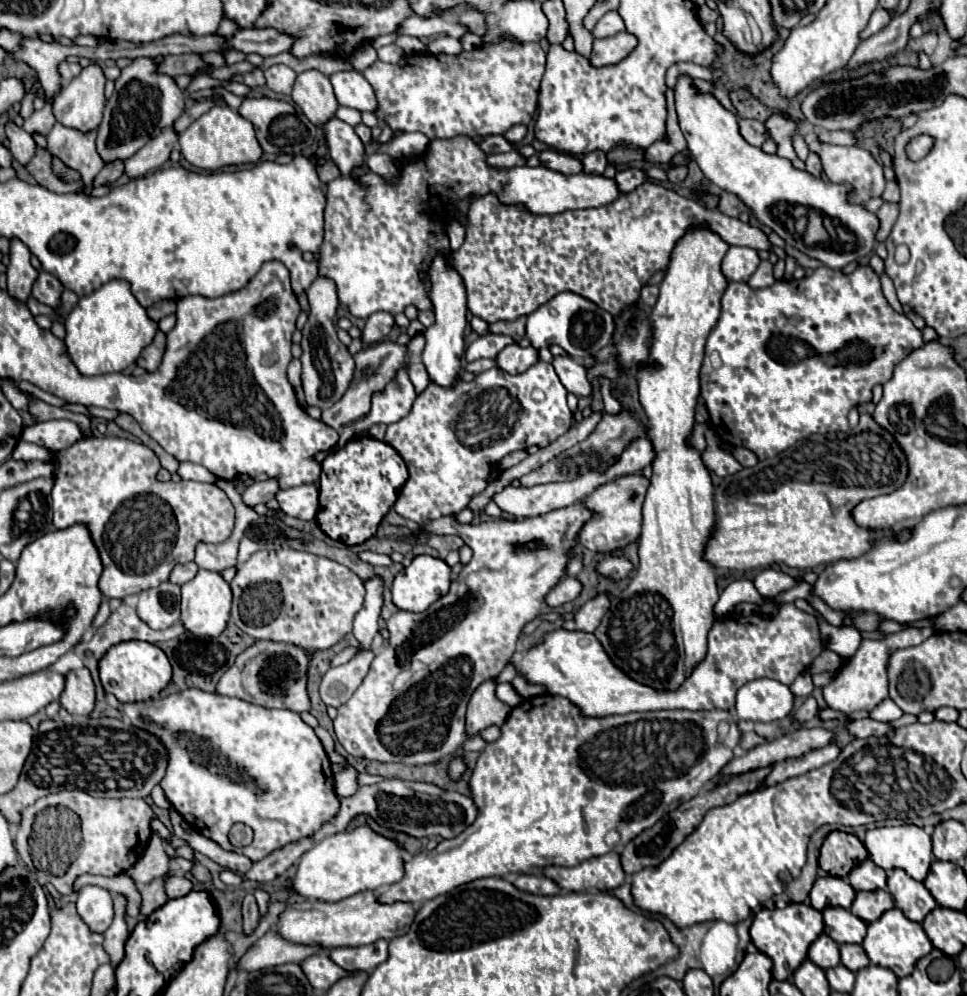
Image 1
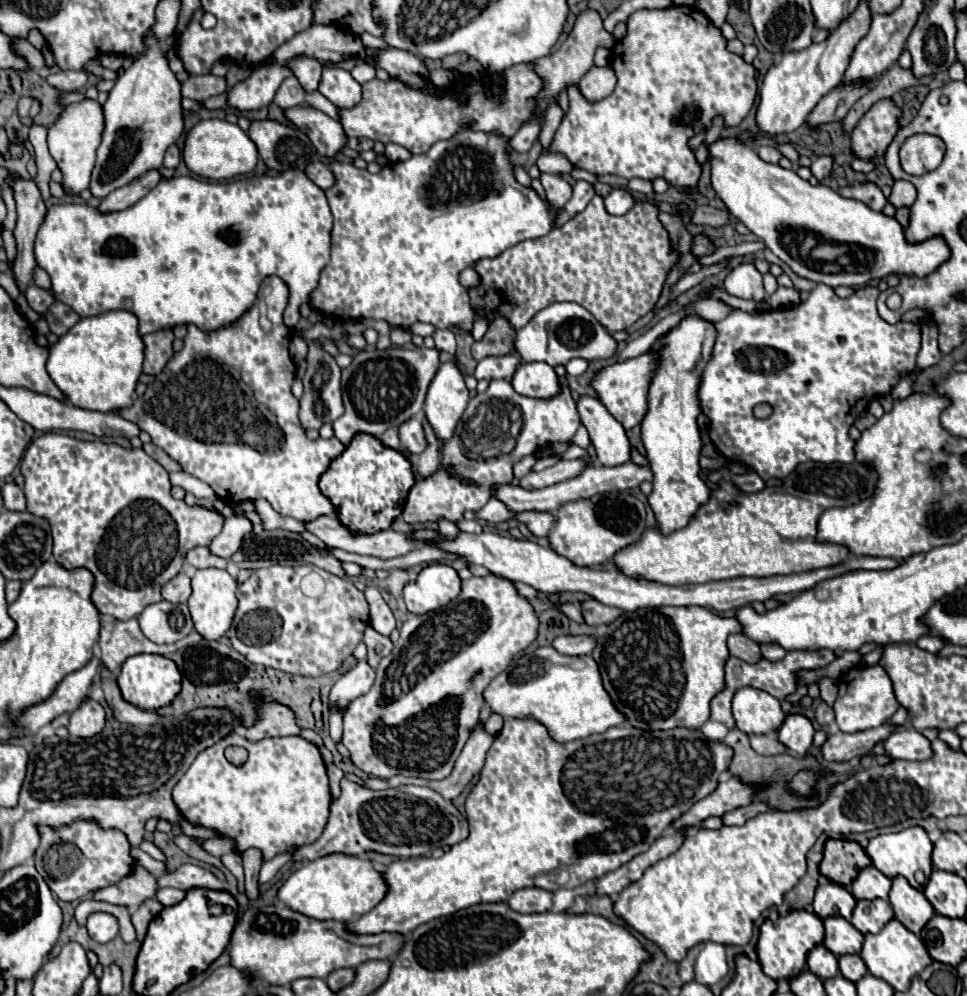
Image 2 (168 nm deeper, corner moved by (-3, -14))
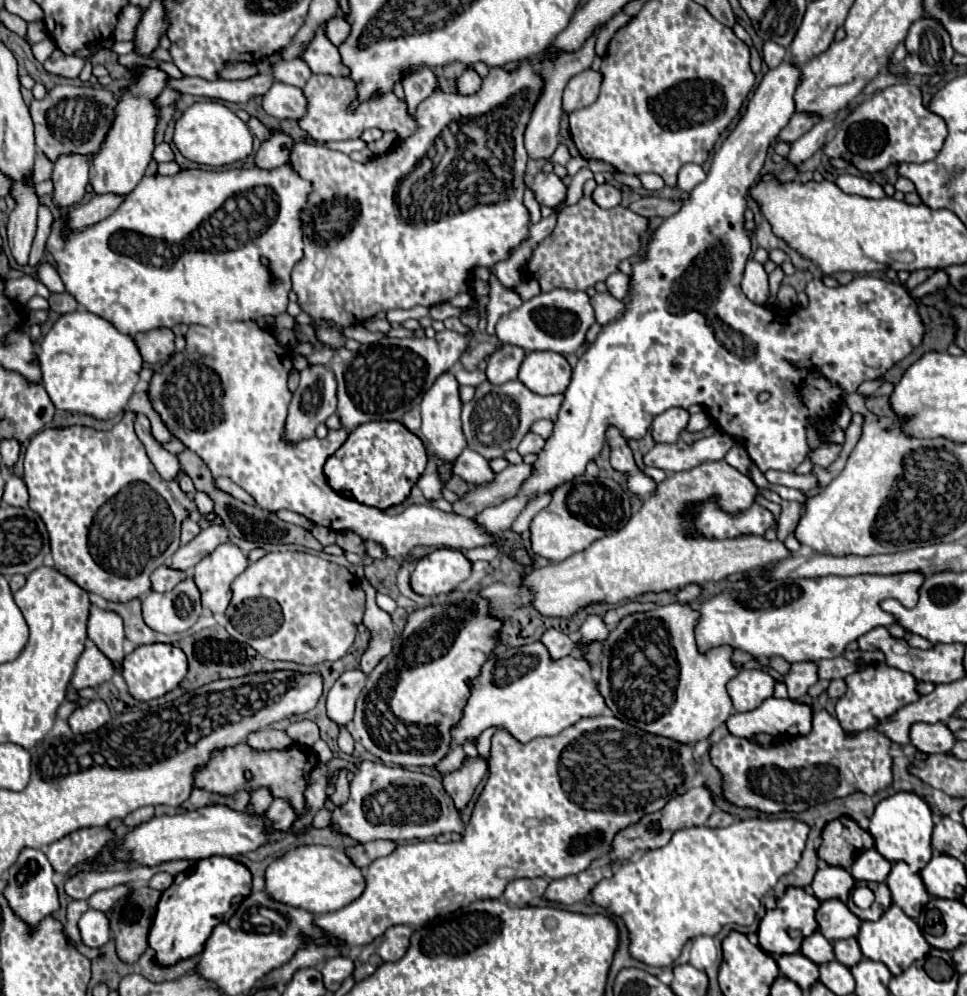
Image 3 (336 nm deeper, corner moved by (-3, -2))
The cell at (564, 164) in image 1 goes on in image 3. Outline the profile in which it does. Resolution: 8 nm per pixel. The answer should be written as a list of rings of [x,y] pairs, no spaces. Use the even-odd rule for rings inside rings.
[[[538,173],[534,177],[532,189],[534,189],[540,205],[548,205],[552,209],[558,207],[562,203],[562,199],[566,197],[566,185],[562,183],[562,179],[556,173]]]

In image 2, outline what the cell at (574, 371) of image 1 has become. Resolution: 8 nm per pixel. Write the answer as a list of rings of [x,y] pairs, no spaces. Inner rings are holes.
[[[580,397],[578,413],[584,427],[590,433],[590,441],[596,449],[598,461],[604,467],[618,467],[632,459],[632,445],[624,427],[608,415],[606,407],[594,397]]]

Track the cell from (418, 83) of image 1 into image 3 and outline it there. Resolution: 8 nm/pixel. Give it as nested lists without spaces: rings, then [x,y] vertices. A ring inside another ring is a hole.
[[[312,75],[308,85],[304,87],[304,95],[308,99],[308,111],[298,125],[310,133],[316,141],[340,141],[340,139],[358,139],[360,133],[368,127],[376,127],[380,131],[394,131],[400,139],[406,139],[416,131],[416,117],[408,113],[406,101],[398,99],[392,91],[388,95],[376,95],[376,99],[368,99],[360,103],[354,111],[348,111],[352,101],[356,99],[356,83],[346,77],[330,77],[330,75]]]

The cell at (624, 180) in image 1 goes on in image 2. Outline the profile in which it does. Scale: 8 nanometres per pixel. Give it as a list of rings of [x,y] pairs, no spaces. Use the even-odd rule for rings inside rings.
[[[612,189],[606,197],[604,197],[604,207],[610,215],[624,215],[632,209],[634,199],[630,197],[628,191],[624,189]]]

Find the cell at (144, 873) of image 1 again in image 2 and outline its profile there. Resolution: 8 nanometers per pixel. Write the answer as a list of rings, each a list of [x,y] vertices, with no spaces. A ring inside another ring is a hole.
[[[140,865],[134,867],[134,871],[124,877],[120,883],[104,887],[94,893],[96,901],[106,901],[112,905],[122,905],[122,907],[138,907],[146,899],[152,899],[156,895],[156,879]]]

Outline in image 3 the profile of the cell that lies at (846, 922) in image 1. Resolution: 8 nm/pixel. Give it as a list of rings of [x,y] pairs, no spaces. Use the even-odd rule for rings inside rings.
[[[838,899],[824,901],[816,911],[816,921],[818,931],[832,943],[856,937],[860,931],[860,919]]]

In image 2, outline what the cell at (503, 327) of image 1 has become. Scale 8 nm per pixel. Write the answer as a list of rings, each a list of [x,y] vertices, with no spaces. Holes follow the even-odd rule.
[[[496,317],[488,325],[486,335],[480,341],[474,341],[472,357],[476,361],[480,361],[484,357],[498,357],[498,355],[516,353],[516,351],[512,351],[514,335],[516,335],[516,329],[510,325],[510,321],[506,317]]]

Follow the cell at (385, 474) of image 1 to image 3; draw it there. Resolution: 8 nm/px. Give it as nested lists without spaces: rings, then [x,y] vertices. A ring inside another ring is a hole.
[[[372,421],[358,425],[348,435],[346,443],[328,457],[324,475],[336,493],[386,511],[408,497],[410,489],[424,473],[426,463],[428,455],[422,441],[404,425],[398,421]]]

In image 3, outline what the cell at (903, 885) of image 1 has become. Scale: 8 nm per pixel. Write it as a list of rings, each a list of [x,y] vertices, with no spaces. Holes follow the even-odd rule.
[[[898,861],[892,865],[892,871],[890,871],[886,883],[890,887],[892,901],[906,915],[918,917],[920,911],[924,909],[924,905],[930,901],[930,895],[924,887],[920,875],[912,873],[904,861]]]

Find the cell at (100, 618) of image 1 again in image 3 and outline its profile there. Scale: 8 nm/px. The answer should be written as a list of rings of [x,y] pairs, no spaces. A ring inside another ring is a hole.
[[[88,641],[86,649],[82,651],[70,687],[78,689],[86,689],[86,687],[98,687],[104,681],[110,681],[114,675],[114,667],[112,663],[98,651],[98,647],[94,643]]]

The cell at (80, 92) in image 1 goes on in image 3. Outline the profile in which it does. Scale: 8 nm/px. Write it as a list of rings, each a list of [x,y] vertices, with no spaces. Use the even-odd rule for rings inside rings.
[[[68,153],[60,155],[54,163],[54,203],[58,203],[62,209],[72,207],[84,197],[84,189],[88,183],[88,155],[80,153]]]

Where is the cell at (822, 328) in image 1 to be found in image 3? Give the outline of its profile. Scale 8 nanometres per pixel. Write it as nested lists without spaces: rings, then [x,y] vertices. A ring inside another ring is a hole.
[[[782,61],[764,75],[748,101],[746,113],[714,153],[706,181],[696,185],[682,203],[682,209],[664,219],[656,229],[644,261],[634,265],[632,295],[626,313],[602,327],[596,341],[586,349],[572,371],[572,381],[564,391],[566,399],[554,423],[554,433],[540,451],[540,459],[534,463],[538,471],[522,485],[514,499],[484,509],[474,517],[490,533],[502,535],[528,499],[582,475],[586,463],[596,459],[604,447],[604,431],[608,425],[618,427],[626,439],[642,439],[656,415],[678,405],[688,409],[698,403],[722,433],[746,447],[750,459],[762,473],[766,469],[794,471],[806,457],[814,465],[828,467],[838,459],[842,447],[824,447],[824,443],[820,443],[816,449],[810,449],[808,429],[818,429],[822,421],[832,419],[842,405],[842,395],[856,393],[860,383],[884,375],[894,363],[902,361],[922,343],[926,329],[916,301],[902,285],[876,277],[856,277],[848,285],[836,289],[826,287],[820,277],[814,277],[806,285],[808,307],[786,311],[784,321],[774,321],[774,307],[758,309],[740,289],[740,275],[736,275],[736,269],[744,269],[750,255],[750,233],[744,231],[746,195],[762,171],[770,143],[796,111],[794,93],[800,79],[802,73],[792,61]],[[762,391],[772,395],[766,403],[758,401],[758,393]]]

